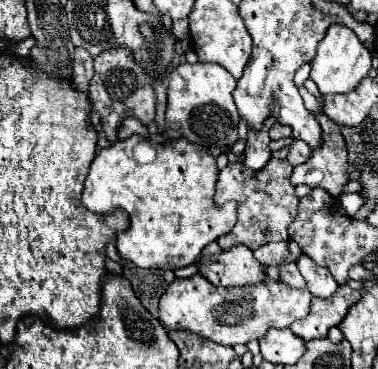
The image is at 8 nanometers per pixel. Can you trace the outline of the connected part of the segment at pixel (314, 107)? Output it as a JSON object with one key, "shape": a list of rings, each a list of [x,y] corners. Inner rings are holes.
{"shape":[[[300,86],[298,91],[303,98],[305,107],[309,110],[309,112],[312,114],[322,112],[322,105],[304,86]]]}

